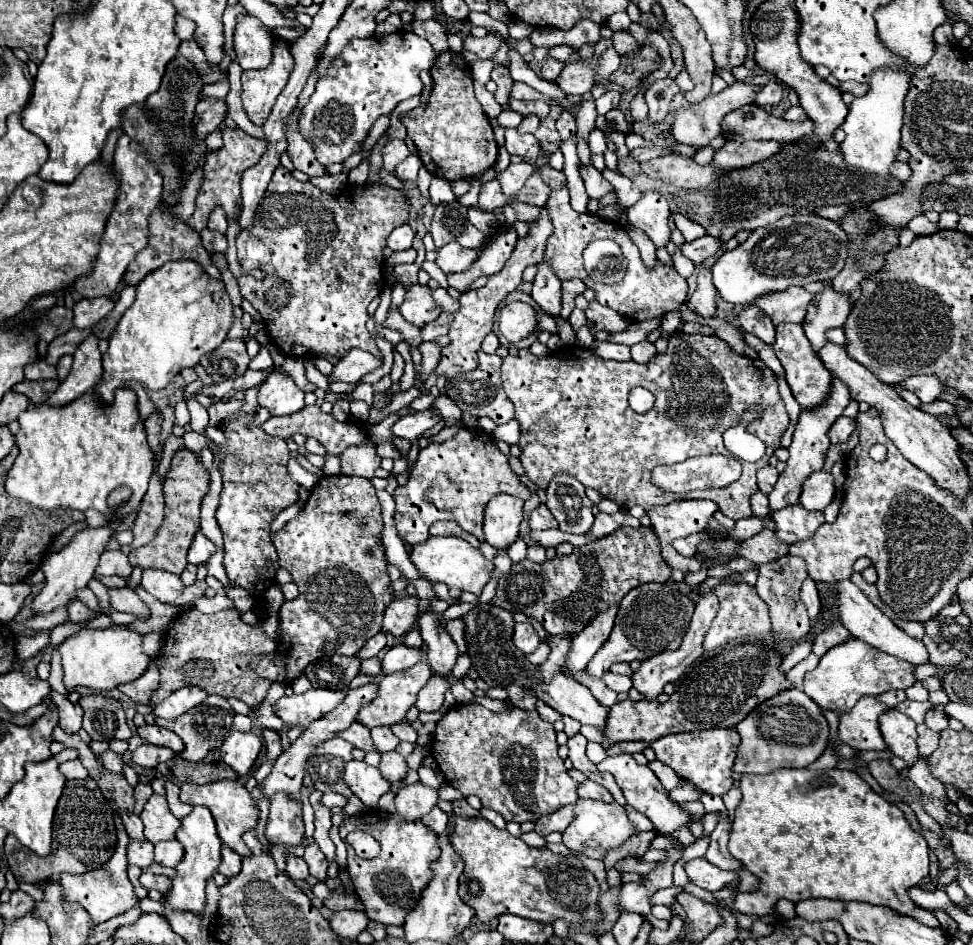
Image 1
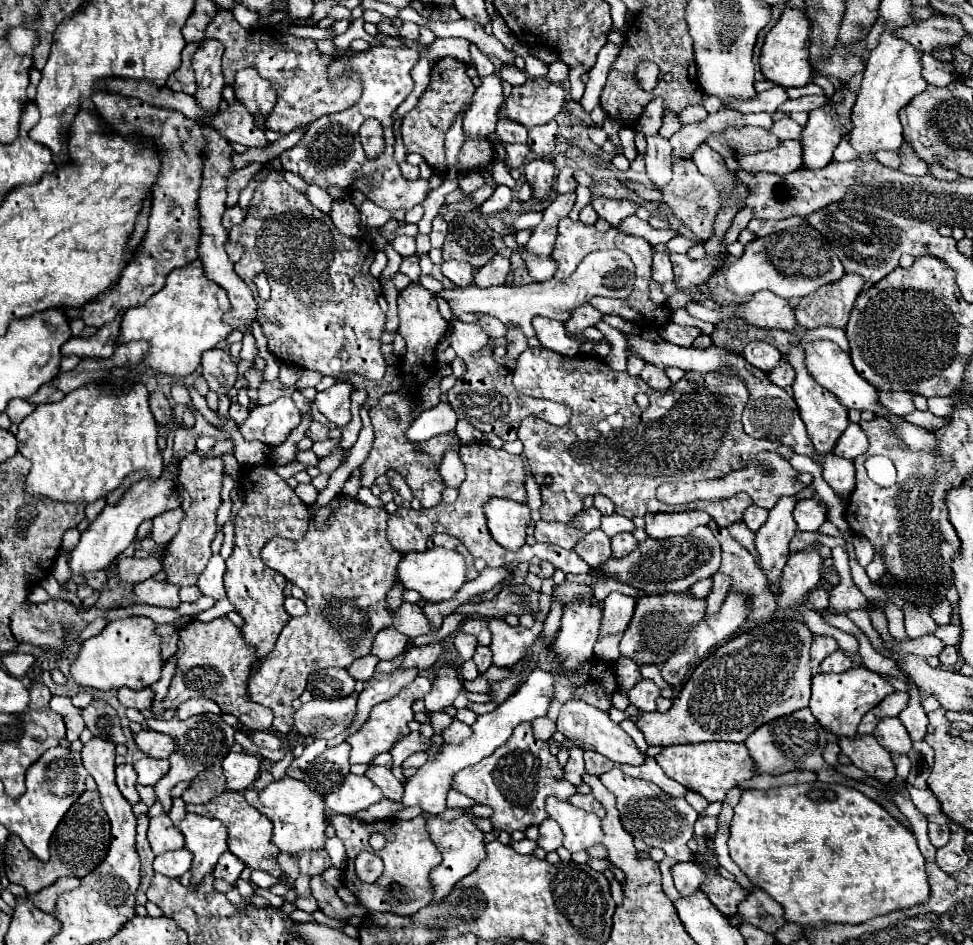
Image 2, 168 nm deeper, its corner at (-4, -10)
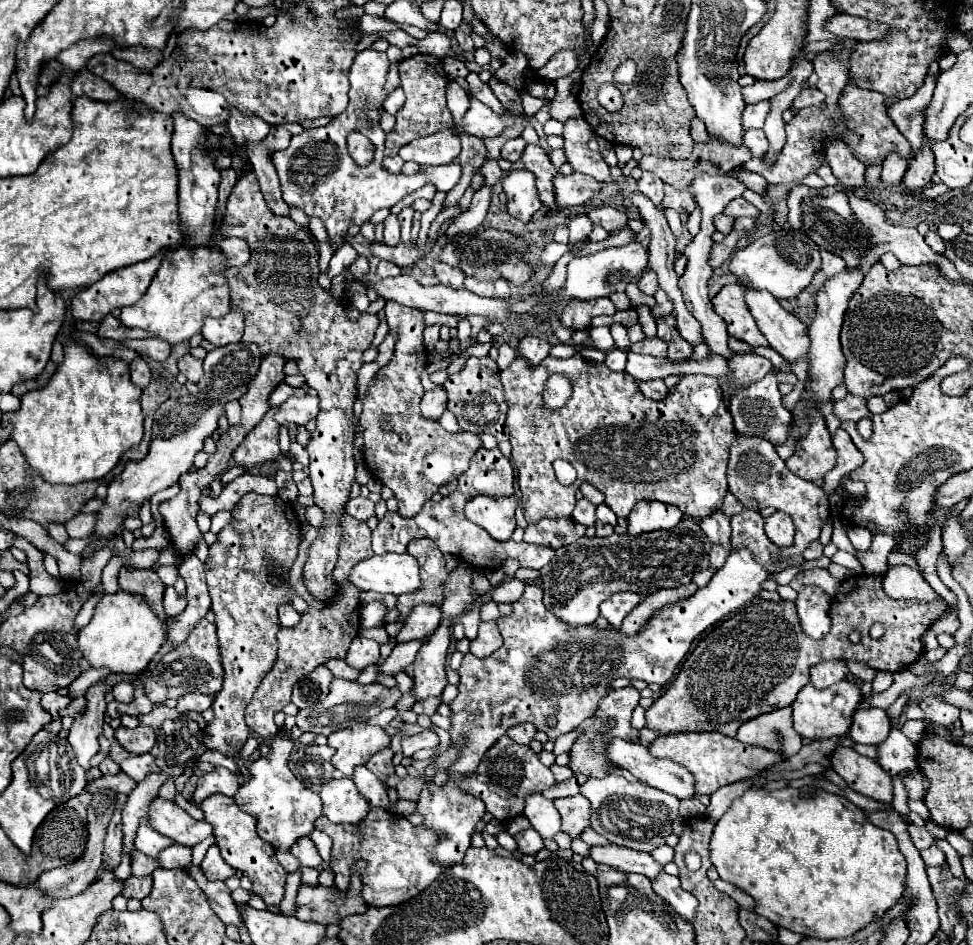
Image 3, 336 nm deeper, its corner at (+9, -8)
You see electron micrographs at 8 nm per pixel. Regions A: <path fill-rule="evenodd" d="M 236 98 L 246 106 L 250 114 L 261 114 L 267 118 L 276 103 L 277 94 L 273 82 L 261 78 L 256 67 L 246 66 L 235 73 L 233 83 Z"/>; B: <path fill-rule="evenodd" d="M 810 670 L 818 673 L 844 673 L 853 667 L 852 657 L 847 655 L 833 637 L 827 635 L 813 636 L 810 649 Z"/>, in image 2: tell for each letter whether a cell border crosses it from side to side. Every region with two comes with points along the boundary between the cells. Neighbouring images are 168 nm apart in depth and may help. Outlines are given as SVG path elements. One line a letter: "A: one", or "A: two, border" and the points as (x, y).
A: one
B: two, border (838, 648), (830, 652), (821, 661), (821, 671)

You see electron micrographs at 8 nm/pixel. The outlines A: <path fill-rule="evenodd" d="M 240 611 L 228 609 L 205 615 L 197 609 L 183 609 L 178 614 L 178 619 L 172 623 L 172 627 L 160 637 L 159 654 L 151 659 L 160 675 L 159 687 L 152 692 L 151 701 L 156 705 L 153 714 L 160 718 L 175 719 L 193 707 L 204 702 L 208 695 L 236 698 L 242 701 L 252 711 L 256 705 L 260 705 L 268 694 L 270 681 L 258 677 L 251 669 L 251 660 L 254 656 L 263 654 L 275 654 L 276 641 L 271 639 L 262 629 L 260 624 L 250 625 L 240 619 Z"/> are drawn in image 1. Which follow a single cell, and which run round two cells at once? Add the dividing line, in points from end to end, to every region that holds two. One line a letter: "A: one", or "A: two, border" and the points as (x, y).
A: two, border (209, 693), (197, 686), (181, 686), (156, 705)

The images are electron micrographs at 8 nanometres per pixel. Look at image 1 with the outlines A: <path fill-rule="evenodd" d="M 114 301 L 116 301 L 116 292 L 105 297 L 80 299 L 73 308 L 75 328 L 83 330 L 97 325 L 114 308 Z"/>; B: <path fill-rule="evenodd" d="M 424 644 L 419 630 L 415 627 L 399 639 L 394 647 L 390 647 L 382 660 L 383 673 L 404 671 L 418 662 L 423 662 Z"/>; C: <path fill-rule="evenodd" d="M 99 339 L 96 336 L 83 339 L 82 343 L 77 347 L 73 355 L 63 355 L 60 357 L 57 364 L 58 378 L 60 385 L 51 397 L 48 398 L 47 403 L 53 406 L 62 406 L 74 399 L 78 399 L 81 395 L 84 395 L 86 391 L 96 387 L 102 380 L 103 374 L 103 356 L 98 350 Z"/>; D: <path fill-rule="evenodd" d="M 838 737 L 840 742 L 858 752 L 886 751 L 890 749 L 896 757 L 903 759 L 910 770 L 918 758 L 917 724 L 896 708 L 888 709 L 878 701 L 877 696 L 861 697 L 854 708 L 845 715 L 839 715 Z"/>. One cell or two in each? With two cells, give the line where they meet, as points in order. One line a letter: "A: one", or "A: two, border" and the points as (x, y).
A: one
B: two, border (399, 640), (407, 646), (423, 647)
C: two, border (73, 355), (69, 373), (60, 381)
D: two, border (888, 710), (878, 718), (878, 728), (888, 748)

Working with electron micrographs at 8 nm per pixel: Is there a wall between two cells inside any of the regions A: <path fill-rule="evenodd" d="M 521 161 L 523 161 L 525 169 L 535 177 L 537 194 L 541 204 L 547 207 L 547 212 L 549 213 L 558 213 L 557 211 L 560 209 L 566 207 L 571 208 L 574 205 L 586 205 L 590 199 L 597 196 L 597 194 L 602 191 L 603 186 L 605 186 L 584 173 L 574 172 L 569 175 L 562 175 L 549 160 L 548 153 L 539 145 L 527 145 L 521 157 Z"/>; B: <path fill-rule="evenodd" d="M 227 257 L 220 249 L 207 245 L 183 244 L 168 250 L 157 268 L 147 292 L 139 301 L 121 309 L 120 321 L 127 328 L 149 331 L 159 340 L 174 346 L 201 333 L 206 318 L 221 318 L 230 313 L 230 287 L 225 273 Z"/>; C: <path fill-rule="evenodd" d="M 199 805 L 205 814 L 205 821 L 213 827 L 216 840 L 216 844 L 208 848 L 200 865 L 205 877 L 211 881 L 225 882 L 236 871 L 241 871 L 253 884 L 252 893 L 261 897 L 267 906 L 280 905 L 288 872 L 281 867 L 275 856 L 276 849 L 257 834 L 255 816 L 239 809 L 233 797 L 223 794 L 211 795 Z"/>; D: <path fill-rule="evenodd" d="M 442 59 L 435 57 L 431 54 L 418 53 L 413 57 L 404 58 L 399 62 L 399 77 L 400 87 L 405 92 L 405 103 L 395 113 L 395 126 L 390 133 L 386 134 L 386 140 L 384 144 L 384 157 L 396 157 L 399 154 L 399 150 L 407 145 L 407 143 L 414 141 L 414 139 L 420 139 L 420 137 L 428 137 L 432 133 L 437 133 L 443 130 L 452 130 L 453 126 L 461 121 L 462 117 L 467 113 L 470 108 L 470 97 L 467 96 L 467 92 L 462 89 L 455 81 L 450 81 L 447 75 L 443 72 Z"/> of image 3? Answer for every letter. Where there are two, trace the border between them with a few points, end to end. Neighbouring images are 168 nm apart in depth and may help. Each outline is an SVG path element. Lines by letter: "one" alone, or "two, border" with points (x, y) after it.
A: two, border (557, 171), (552, 179), (552, 184), (555, 203), (560, 208)
B: one
C: two, border (216, 843), (222, 858), (236, 870)
D: two, border (449, 79), (445, 97), (448, 111), (455, 123)

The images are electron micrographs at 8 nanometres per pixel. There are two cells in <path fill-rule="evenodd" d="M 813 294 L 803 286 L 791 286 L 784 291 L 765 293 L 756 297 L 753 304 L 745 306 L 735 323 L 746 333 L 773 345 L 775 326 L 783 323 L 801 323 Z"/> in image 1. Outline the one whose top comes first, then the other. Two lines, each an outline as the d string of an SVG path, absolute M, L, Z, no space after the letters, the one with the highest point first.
M791 286L784 291L765 293L756 297L753 304L778 326L783 323L801 323L813 294L803 286Z
M754 304L745 306L745 309L738 315L735 323L743 332L753 333L764 343L773 345L775 340L775 325Z

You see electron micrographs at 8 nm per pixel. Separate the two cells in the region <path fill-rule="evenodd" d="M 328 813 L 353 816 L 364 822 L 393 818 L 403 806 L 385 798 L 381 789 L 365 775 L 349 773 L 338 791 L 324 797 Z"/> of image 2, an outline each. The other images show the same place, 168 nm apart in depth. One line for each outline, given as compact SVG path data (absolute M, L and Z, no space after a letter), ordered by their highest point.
M349 773L338 791L324 797L328 813L354 816L384 799L381 789L365 775Z
M384 798L370 808L357 812L353 818L364 822L393 818L394 814L402 807L402 802L394 802L391 799Z

